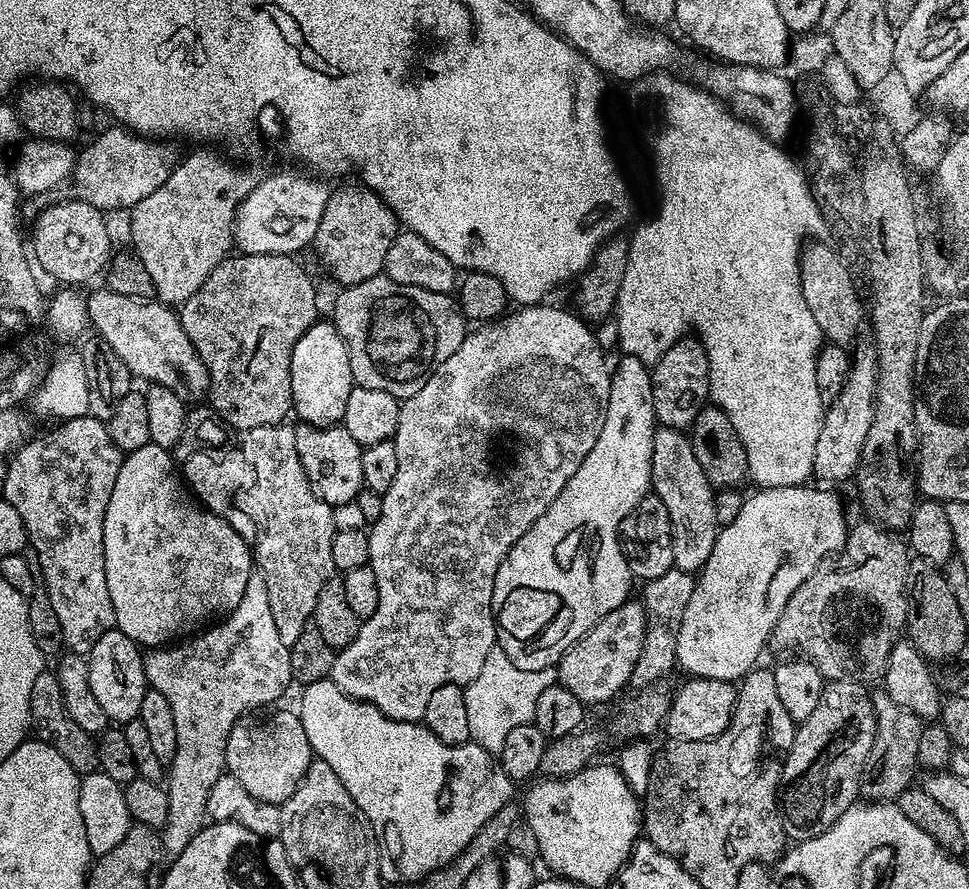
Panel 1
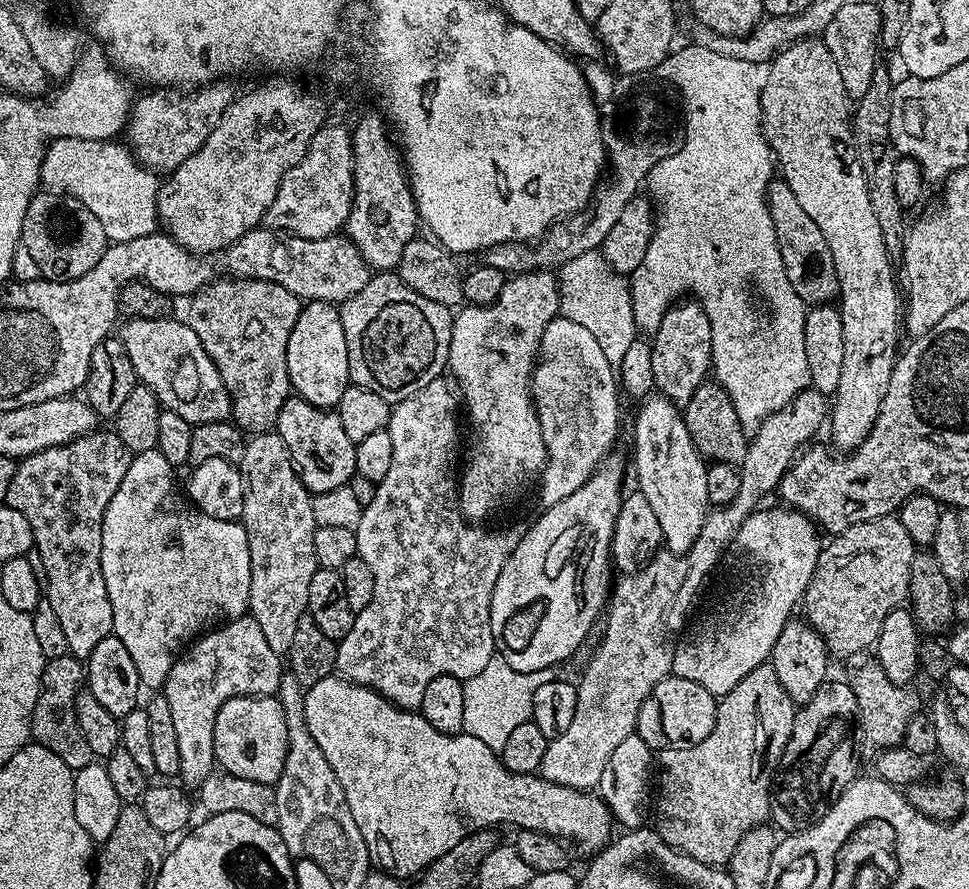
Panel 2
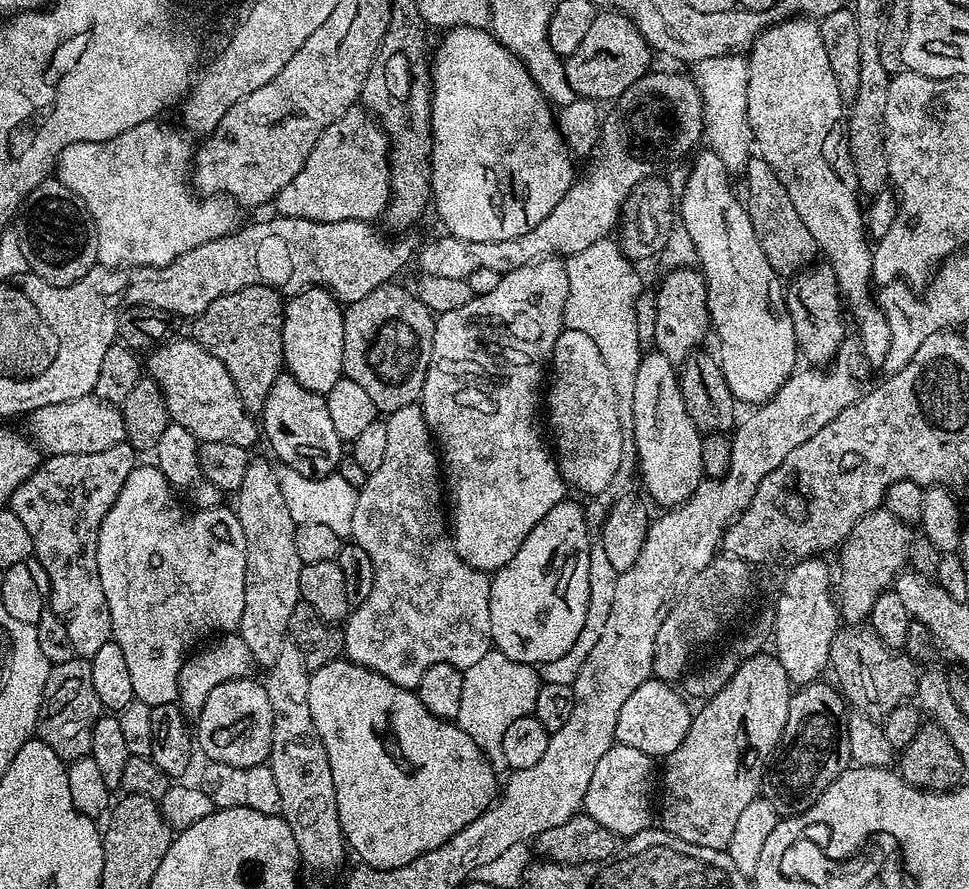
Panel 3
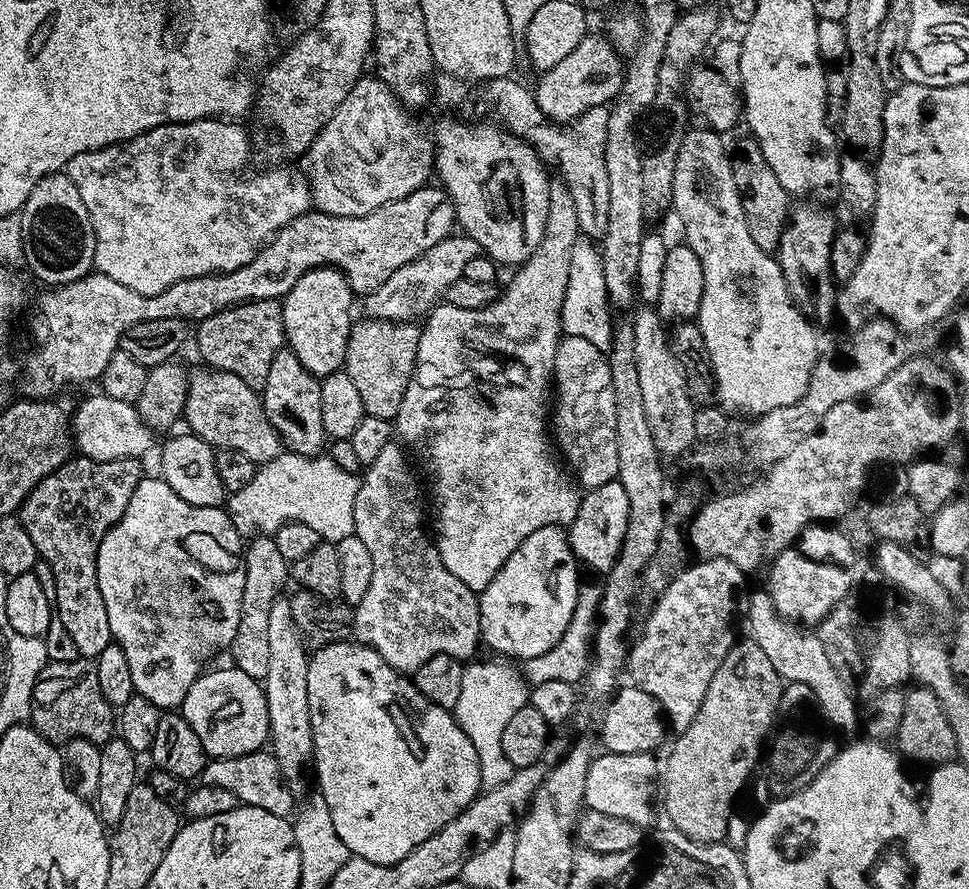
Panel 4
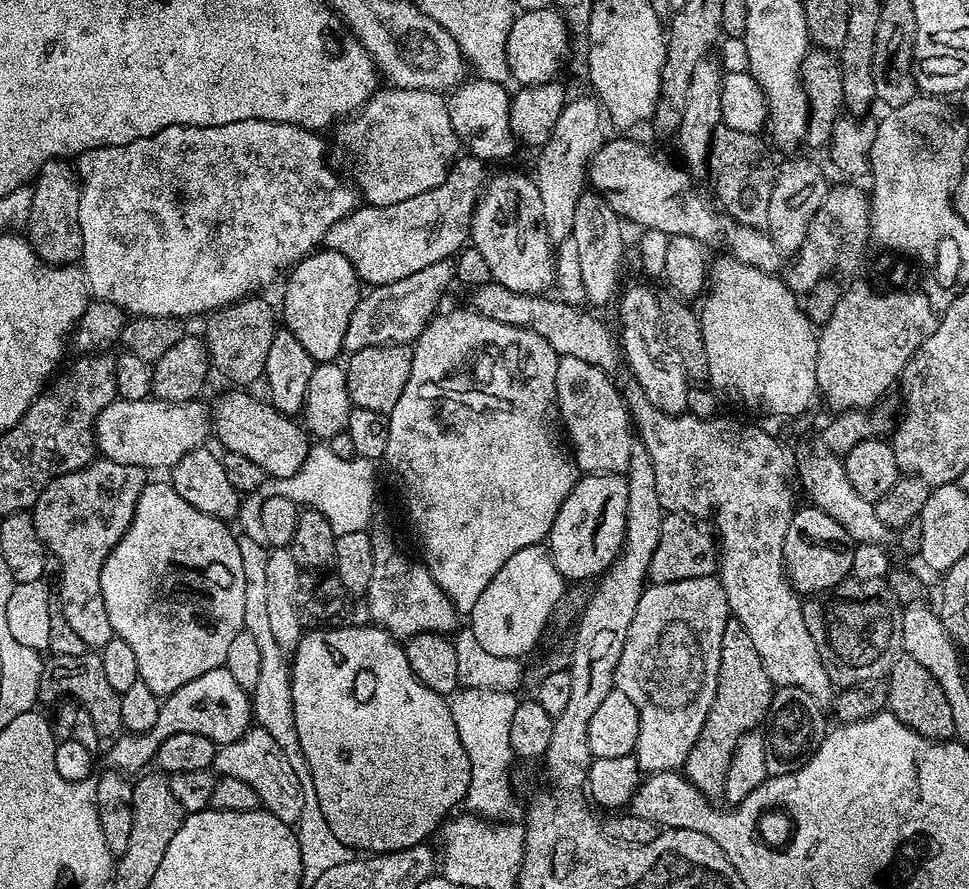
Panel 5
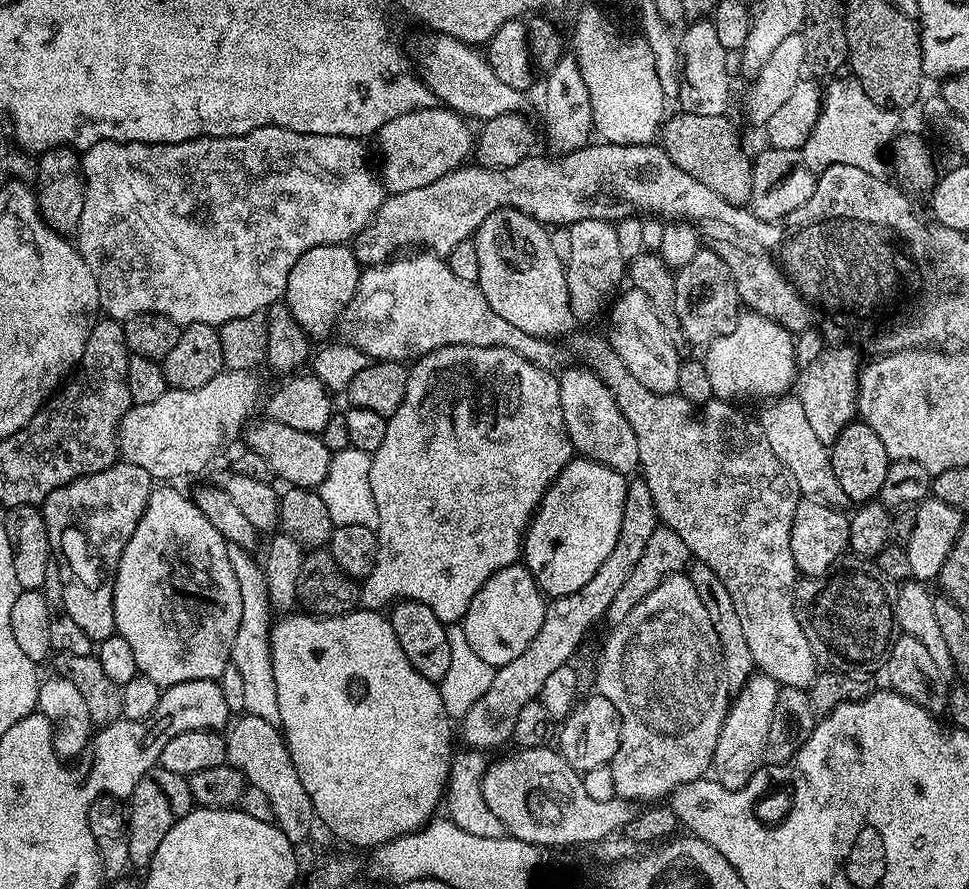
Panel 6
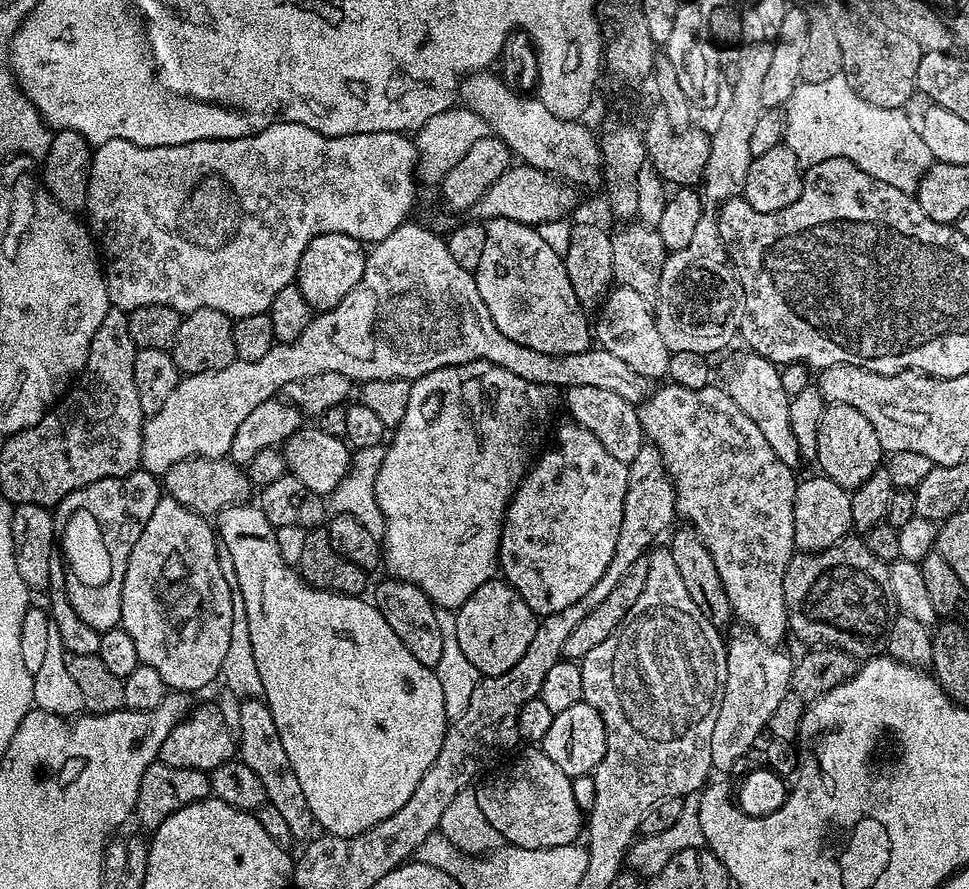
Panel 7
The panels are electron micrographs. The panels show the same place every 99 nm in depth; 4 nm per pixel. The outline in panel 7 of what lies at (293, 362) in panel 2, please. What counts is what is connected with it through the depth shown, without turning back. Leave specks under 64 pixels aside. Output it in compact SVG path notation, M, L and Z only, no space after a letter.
M322 234L314 238L306 250L302 250L294 283L302 290L302 298L306 298L306 302L310 302L317 313L325 312L338 306L338 302L342 302L342 298L346 298L346 294L358 286L365 259L366 248L361 241L346 234Z

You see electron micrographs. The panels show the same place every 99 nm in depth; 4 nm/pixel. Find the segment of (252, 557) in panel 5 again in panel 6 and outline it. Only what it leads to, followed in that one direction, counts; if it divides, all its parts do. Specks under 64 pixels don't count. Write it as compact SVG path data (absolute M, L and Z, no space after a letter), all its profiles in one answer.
M228 543L227 553L230 557L230 564L234 566L234 574L242 595L242 617L231 649L230 662L242 675L242 682L245 684L244 712L277 725L280 721L280 714L278 712L277 686L274 683L272 655L269 648L272 607L269 602L268 584L265 582L261 565L257 559L255 562L250 556L252 554L249 549L238 546L237 543Z

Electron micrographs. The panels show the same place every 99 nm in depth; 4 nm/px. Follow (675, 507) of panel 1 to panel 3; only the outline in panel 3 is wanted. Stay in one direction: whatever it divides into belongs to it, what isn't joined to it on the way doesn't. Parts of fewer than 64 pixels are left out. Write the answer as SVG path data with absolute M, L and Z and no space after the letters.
M648 351L642 355L635 378L633 442L636 443L638 476L641 481L644 479L647 499L667 510L688 500L700 481L705 479L702 433L694 426L690 414L686 414L677 365L672 364L666 354Z

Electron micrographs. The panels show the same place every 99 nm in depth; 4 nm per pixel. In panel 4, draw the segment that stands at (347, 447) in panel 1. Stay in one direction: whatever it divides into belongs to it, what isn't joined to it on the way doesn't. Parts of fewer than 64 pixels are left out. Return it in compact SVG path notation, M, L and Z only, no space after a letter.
M287 346L274 354L266 386L262 390L262 399L266 418L270 418L270 426L274 426L274 430L280 435L281 445L289 453L313 457L325 451L320 382L321 377L310 374L310 370L306 370L306 366L298 362L296 355Z

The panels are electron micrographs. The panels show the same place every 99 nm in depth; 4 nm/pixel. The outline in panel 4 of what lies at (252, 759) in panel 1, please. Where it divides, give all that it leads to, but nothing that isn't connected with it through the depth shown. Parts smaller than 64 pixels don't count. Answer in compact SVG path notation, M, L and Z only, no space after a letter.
M235 666L227 667L199 675L178 707L212 758L259 752L270 740L263 683Z

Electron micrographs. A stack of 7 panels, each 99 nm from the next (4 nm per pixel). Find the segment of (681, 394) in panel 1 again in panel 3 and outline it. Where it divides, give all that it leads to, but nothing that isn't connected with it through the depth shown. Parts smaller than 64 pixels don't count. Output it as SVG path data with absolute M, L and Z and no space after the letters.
M699 267L673 268L663 273L664 281L655 289L656 317L654 318L655 349L677 366L683 365L701 347L704 335L709 335L708 284Z

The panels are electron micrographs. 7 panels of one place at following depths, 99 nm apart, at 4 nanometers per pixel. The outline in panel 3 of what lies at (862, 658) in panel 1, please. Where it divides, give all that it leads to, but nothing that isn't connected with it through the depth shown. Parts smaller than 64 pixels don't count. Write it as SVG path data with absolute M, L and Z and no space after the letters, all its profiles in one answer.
M882 506L853 526L844 543L839 545L840 576L838 572L834 580L836 606L849 625L859 625L871 617L872 607L881 603L896 577L905 571L913 539L913 529Z

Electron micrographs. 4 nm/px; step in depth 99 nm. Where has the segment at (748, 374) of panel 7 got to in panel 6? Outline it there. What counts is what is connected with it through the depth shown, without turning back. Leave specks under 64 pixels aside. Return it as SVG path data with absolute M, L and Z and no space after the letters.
M785 394L769 399L761 408L764 409L758 413L758 419L762 426L762 434L766 434L766 442L770 442L770 450L774 450L774 454L778 454L779 460L785 464L786 470L794 474L794 482L798 482L801 497L833 506L847 505L849 498L842 490L842 486L838 486L829 445L823 444L818 434L814 434L799 398Z

